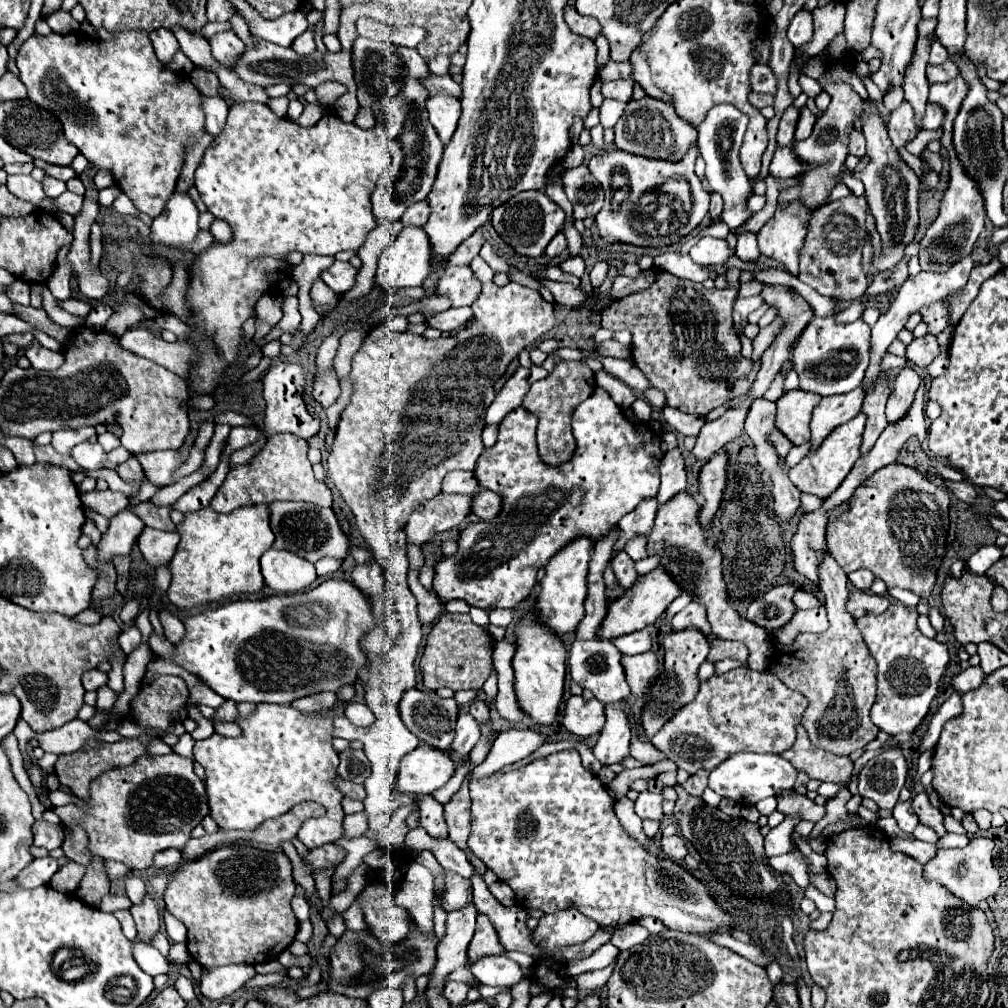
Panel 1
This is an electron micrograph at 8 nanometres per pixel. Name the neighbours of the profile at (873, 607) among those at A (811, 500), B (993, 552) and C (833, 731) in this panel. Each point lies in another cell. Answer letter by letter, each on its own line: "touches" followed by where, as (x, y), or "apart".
A: apart
B: apart
C: touches (846, 607)

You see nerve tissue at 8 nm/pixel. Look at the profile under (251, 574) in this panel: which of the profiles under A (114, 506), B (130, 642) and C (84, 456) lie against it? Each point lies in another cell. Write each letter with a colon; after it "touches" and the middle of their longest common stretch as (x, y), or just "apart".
A: apart
B: apart
C: apart

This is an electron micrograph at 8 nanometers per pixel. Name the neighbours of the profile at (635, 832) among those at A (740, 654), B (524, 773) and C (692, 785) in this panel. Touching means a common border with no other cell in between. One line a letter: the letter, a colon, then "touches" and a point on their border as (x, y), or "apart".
A: apart
B: touches (626, 831)
C: apart

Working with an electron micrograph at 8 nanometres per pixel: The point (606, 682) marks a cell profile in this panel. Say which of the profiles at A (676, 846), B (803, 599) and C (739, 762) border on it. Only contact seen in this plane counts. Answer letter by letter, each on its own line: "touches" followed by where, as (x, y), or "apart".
A: apart
B: apart
C: apart

